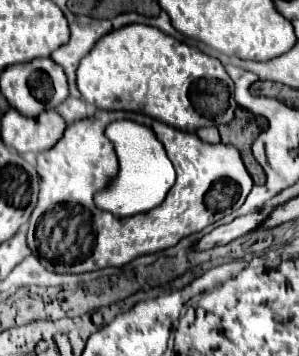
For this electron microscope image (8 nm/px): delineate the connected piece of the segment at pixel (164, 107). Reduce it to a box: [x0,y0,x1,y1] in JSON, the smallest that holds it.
[78,23,238,133]

